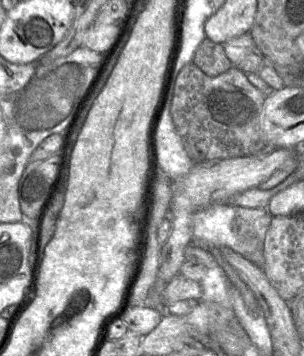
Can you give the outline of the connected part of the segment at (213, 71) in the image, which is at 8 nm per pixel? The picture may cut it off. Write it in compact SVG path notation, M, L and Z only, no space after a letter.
M205 37L197 47L193 62L208 76L215 77L232 67L223 44L216 43Z

